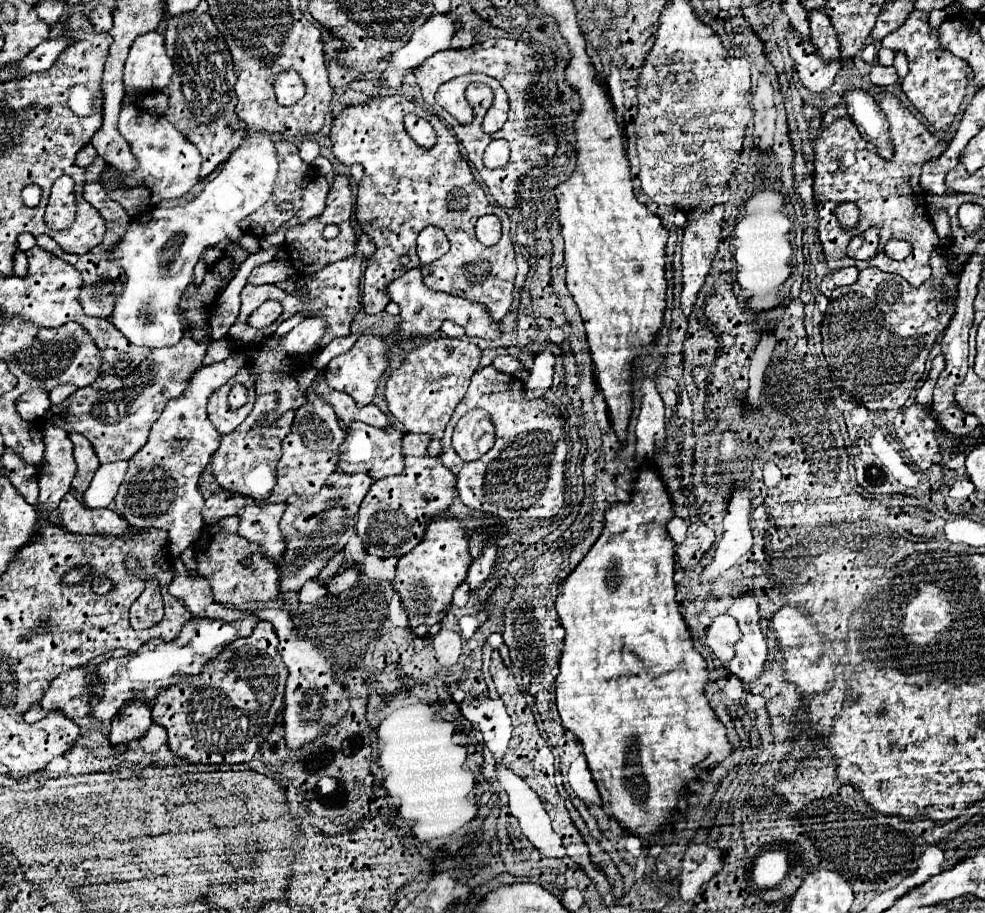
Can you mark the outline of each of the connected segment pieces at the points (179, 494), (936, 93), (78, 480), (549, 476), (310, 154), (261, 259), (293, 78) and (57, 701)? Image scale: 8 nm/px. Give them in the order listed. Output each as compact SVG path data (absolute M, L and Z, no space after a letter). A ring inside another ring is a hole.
M239 351L239 353L231 353L231 357L221 363L213 363L209 367L197 369L187 389L181 393L181 397L171 399L165 405L159 419L153 423L147 445L141 447L129 459L129 469L115 497L117 511L121 517L129 521L133 529L157 527L169 531L175 557L179 557L185 549L189 549L199 539L199 533L203 529L201 505L205 499L199 491L197 481L221 441L221 433L213 427L213 423L207 417L205 411L207 399L217 387L229 381L237 373L237 369L251 363L251 359L255 357L257 351L245 351L245 353ZM181 439L185 439L187 445L181 449L173 449L173 441L181 441Z
M913 11L905 25L889 33L881 45L893 51L905 53L909 61L909 75L901 81L901 89L913 107L933 125L937 131L949 131L955 115L959 112L961 102L967 93L967 75L969 65L945 51L939 43L939 29L929 27L929 13Z
M74 431L69 434L69 439L73 443L73 457L77 463L77 473L73 477L73 489L79 493L85 493L85 489L89 487L99 467L99 461L97 461L97 455L93 453L93 447L81 433Z
M493 365L479 369L471 377L471 385L457 405L443 437L441 461L457 477L457 491L461 501L475 511L491 513L503 521L517 517L553 519L561 515L565 501L565 419L561 417L555 403L547 403L545 399L527 401L523 395L525 387L513 375L497 371ZM477 407L489 411L497 427L497 439L493 449L485 453L485 457L467 463L455 453L451 445L451 433L455 429L455 423L469 409Z
M303 139L301 149L305 149L305 163L311 163L319 155L319 143L315 139Z
M276 245L267 249L267 251L259 251L255 255L249 255L237 269L237 275L229 281L229 285L221 291L221 297L217 299L215 303L215 309L213 309L213 315L209 319L209 325L211 325L211 337L213 339L223 339L229 331L229 327L237 321L239 317L239 293L241 289L245 287L247 283L247 277L251 273L253 267L257 267L259 263L267 263L275 259L276 253L282 249L284 245Z
M281 71L275 79L274 91L280 105L295 105L305 95L305 83L295 71Z
M75 667L61 673L45 691L43 699L37 705L31 705L25 713L27 723L41 721L47 711L61 711L69 719L89 715L89 689L93 689L95 677L85 671L85 667Z

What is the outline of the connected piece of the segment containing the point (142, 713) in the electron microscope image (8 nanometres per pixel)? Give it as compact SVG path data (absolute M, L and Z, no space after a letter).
M129 705L117 721L111 723L109 741L113 747L127 747L131 741L145 737L151 727L151 707L149 705Z

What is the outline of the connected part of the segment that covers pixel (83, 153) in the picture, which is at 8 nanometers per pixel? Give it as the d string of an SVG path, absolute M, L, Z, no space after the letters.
M85 145L85 147L77 153L77 165L79 165L79 167L87 167L87 165L93 163L95 157L97 157L95 149L93 149L91 145Z

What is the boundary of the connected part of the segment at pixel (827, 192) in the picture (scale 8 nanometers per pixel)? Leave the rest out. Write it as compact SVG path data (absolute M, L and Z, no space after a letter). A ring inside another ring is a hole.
M879 93L875 95L875 99L879 101L891 125L891 141L895 147L895 157L891 161L885 161L877 155L875 145L871 145L859 135L853 121L837 119L831 127L823 129L821 113L813 105L803 107L803 115L811 119L811 135L813 135L811 145L815 149L813 191L815 191L815 207L819 217L819 239L831 271L855 265L853 259L845 253L845 249L855 235L867 231L869 227L879 227L879 245L885 245L889 239L905 239L913 245L913 253L907 259L903 261L871 259L863 267L879 267L881 271L897 273L903 279L907 279L913 287L919 287L931 277L929 255L939 245L939 237L931 229L931 221L927 217L927 207L925 207L927 195L921 189L919 173L927 161L943 153L945 145L939 143L935 135L927 131L927 127L917 125L917 119L911 115L909 109L901 105L901 101L895 95ZM843 201L853 201L861 211L861 221L851 231L841 231L837 225L835 209L837 203Z

